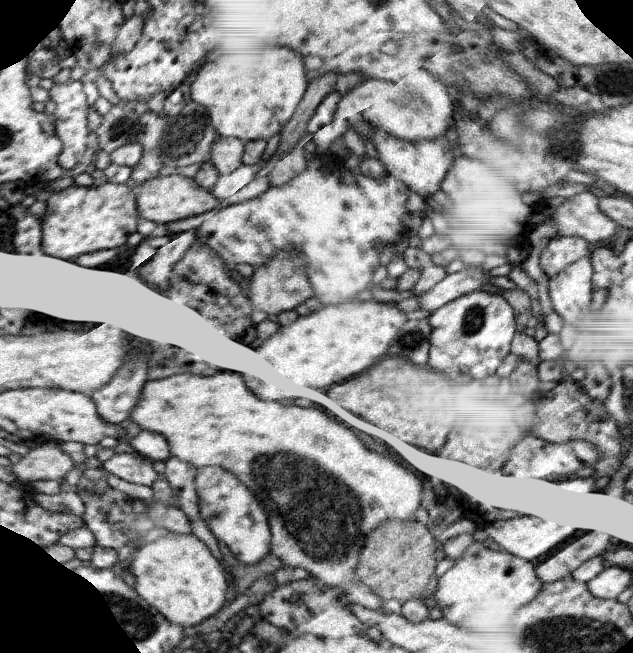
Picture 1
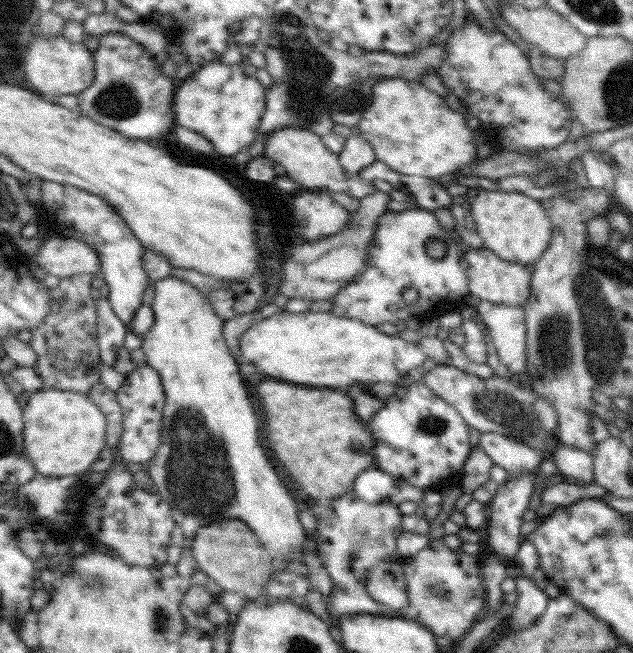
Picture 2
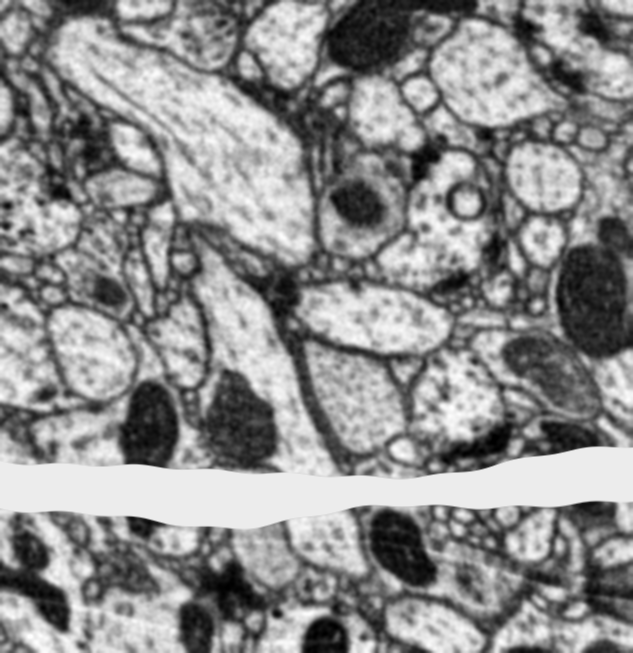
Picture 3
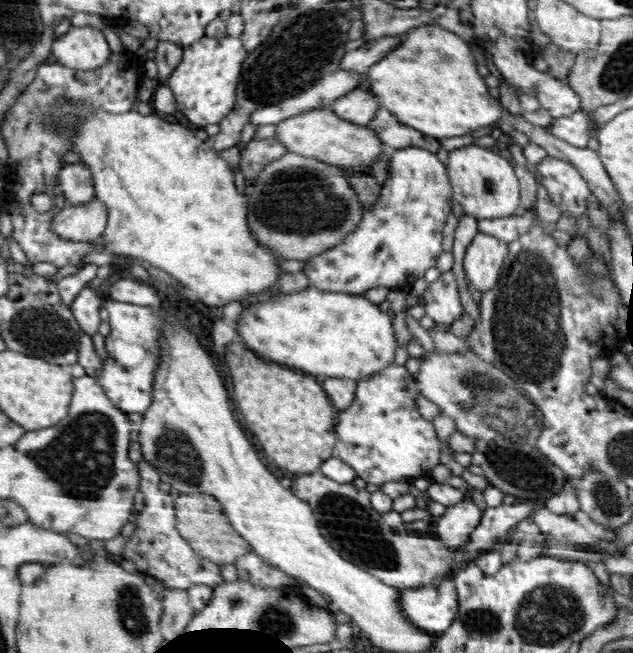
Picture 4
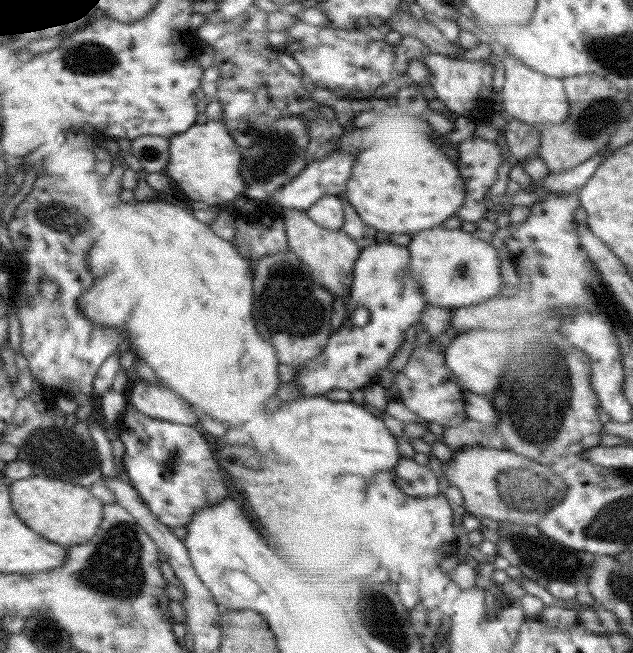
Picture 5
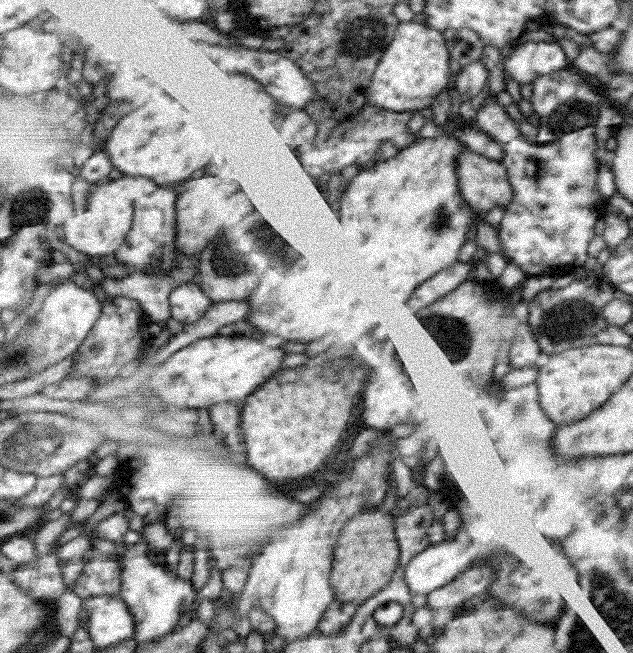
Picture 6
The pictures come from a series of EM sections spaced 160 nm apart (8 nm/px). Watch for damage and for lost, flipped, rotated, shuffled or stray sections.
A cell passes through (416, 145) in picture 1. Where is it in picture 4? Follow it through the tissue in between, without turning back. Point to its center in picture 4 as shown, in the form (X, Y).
(484, 259)

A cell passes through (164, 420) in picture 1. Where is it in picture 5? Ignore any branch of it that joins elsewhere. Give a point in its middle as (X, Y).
(239, 568)

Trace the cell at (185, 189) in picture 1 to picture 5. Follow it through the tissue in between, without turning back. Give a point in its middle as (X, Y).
(333, 259)

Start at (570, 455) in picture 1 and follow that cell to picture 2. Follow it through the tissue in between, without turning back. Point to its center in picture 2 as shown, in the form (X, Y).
(386, 582)

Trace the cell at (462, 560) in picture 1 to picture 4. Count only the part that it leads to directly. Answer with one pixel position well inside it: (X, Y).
(248, 624)

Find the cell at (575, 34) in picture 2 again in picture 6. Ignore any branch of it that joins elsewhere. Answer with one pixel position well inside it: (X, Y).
(29, 65)

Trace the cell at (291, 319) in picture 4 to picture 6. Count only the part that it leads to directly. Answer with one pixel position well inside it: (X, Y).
(215, 369)

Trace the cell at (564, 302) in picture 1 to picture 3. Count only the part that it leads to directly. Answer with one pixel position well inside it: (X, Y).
(531, 541)

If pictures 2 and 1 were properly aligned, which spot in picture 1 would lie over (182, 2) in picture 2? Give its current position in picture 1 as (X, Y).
(9, 166)

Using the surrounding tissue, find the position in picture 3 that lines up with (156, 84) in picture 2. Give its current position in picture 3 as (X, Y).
(226, 11)

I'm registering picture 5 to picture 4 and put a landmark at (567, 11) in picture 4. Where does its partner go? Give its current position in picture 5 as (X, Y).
(531, 74)

